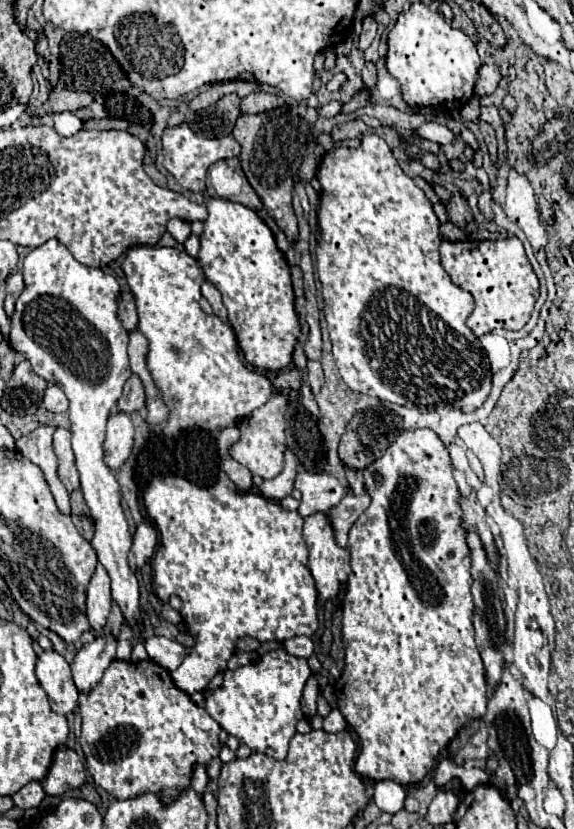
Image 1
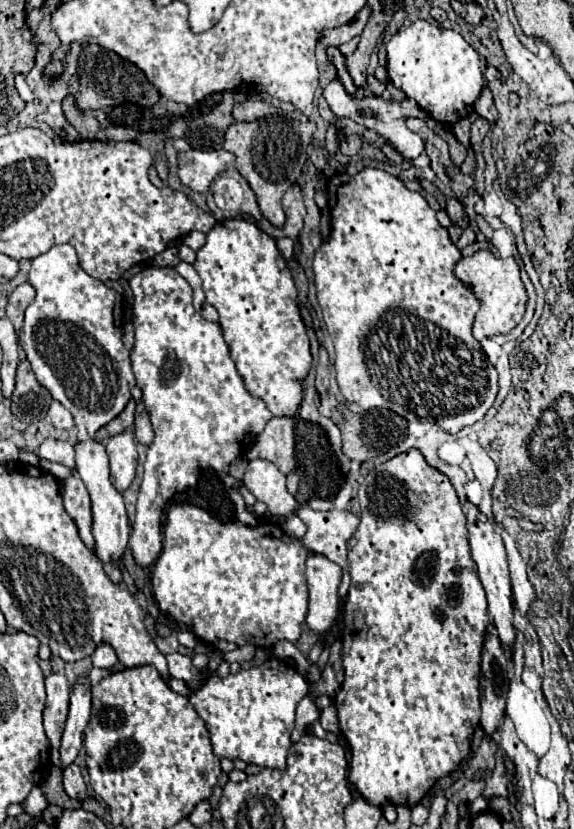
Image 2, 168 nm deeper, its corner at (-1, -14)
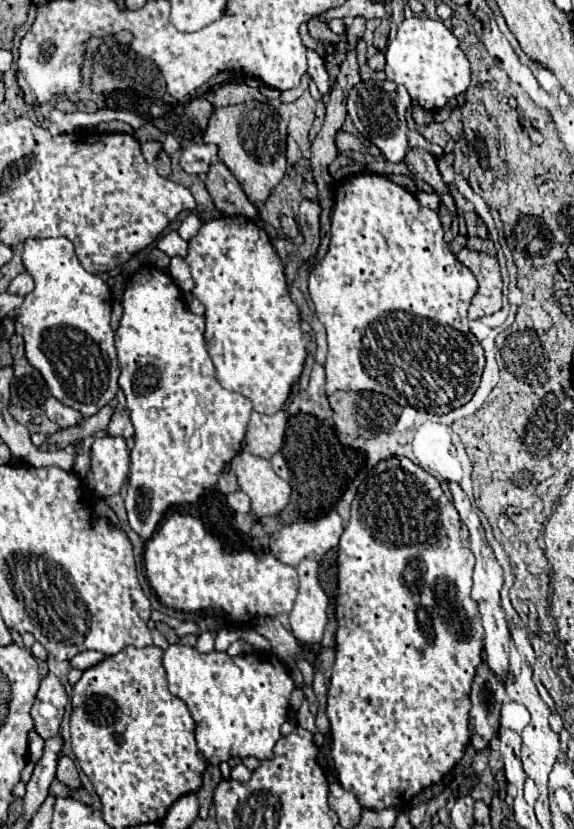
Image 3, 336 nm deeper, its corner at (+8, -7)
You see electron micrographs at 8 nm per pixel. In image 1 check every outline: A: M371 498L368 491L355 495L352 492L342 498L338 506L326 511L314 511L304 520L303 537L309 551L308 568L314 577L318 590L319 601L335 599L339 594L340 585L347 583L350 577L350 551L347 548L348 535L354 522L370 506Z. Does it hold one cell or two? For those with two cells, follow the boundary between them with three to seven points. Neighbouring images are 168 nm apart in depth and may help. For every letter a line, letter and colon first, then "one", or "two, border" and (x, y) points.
A: two, border (327, 513), (332, 522), (334, 539), (341, 546), (346, 547)

